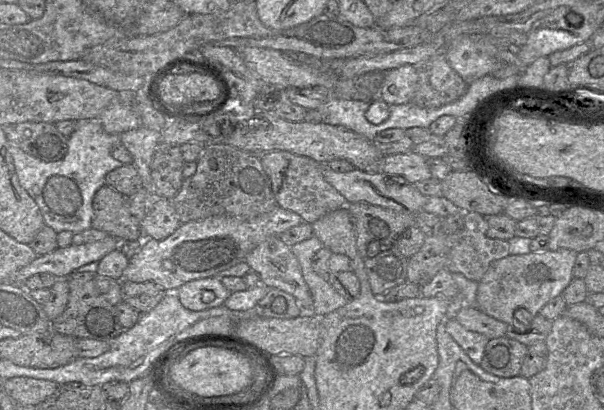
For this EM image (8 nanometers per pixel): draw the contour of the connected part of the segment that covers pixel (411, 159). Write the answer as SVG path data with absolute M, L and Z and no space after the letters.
M415 153L387 155L383 160L383 171L387 180L395 179L399 184L414 184L432 178L427 158Z

